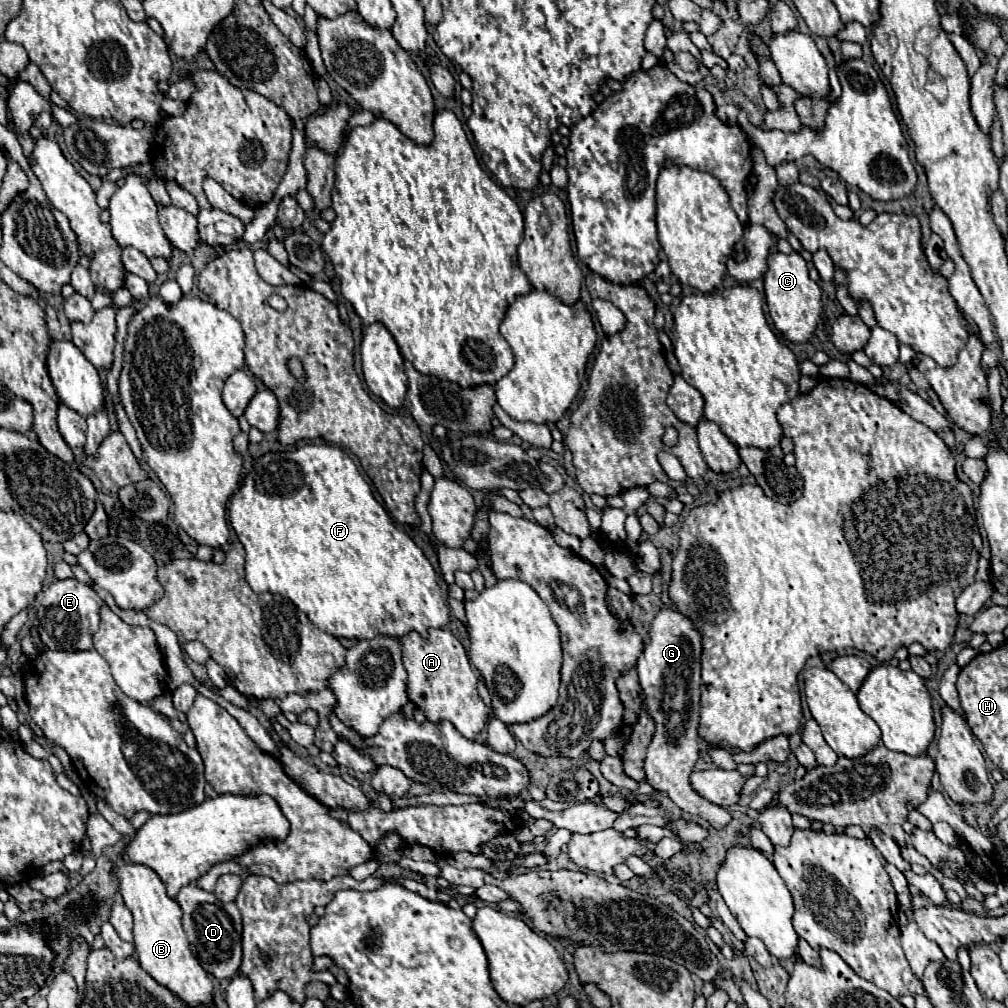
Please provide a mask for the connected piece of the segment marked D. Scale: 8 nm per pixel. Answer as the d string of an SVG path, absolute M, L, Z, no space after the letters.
M197 884L183 886L175 900L183 910L183 928L203 970L217 980L233 978L241 966L241 914L237 906L223 904L213 892L201 890Z

